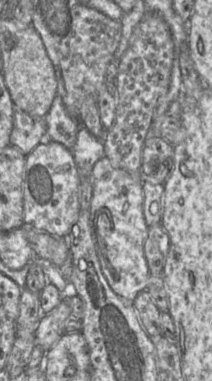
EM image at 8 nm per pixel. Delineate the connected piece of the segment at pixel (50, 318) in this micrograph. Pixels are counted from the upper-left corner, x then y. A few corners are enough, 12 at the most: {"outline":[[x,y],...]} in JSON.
{"outline":[[68,302],[44,314],[36,344],[50,350],[64,334],[71,317]]}

